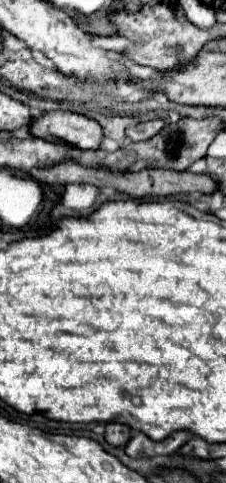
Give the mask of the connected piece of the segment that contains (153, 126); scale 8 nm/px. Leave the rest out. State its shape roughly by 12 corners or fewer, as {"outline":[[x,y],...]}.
{"outline":[[162,119],[144,121],[128,127],[132,141],[148,141],[162,127]]}

